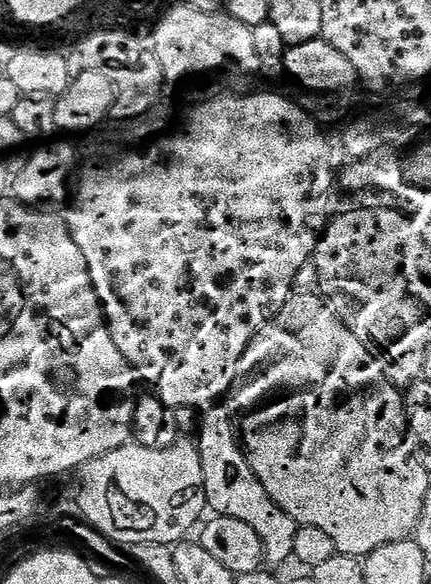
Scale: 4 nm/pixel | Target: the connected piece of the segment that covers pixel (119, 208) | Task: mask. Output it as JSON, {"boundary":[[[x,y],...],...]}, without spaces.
{"boundary":[[[251,92],[220,94],[197,103],[200,105],[189,112],[153,110],[136,120],[121,123],[116,136],[108,132],[98,137],[92,144],[92,153],[85,160],[83,157],[78,187],[67,209],[69,212],[66,212],[68,229],[74,242],[78,242],[78,250],[82,250],[82,258],[86,258],[90,282],[100,299],[100,309],[104,311],[114,346],[118,346],[122,358],[126,358],[135,375],[139,379],[141,376],[152,387],[149,389],[155,396],[173,410],[207,410],[231,393],[238,374],[238,362],[242,362],[246,346],[250,346],[254,334],[258,334],[258,330],[262,330],[262,326],[282,310],[284,303],[292,299],[294,278],[298,278],[302,266],[310,263],[320,233],[330,219],[328,199],[332,196],[332,184],[334,188],[334,172],[332,176],[332,148],[324,137],[325,129],[295,99],[279,96],[276,92]]]}

